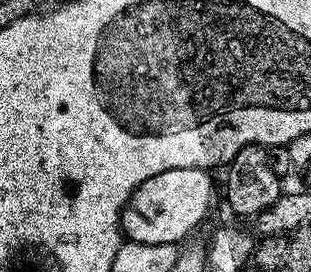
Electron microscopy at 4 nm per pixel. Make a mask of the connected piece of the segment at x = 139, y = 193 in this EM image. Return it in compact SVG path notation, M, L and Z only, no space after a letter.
M182 167L149 177L131 193L129 201L123 206L122 234L133 243L182 244L190 236L187 234L207 215L211 198L215 195L211 175L210 170L201 167Z

